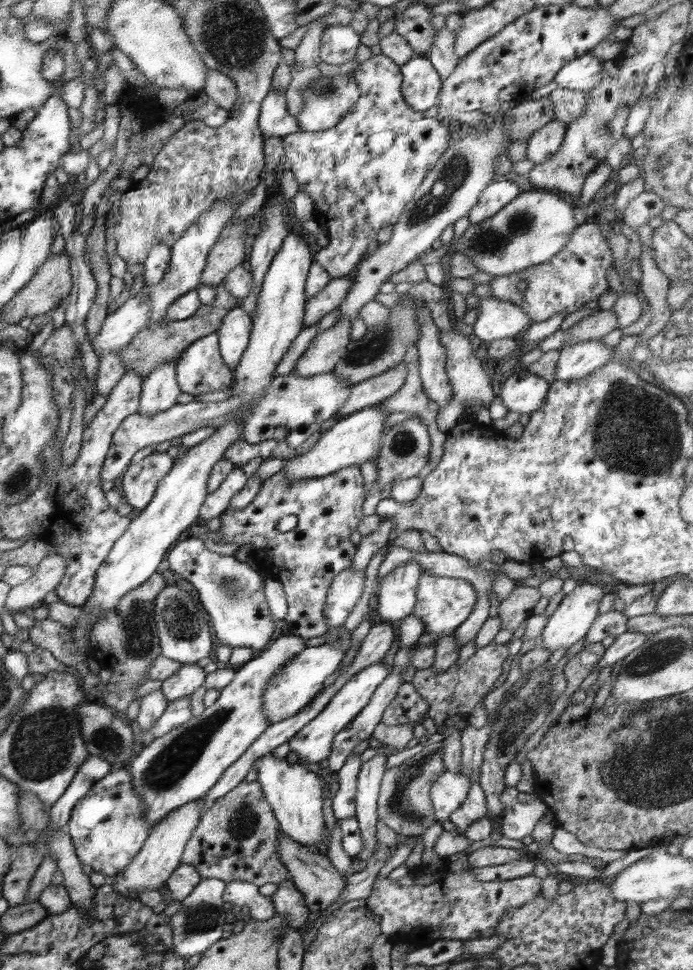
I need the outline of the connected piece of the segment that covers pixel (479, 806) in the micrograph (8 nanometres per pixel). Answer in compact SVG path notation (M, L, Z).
M476 781L470 782L470 791L464 803L452 812L449 820L461 835L468 831L470 824L486 817L485 795Z

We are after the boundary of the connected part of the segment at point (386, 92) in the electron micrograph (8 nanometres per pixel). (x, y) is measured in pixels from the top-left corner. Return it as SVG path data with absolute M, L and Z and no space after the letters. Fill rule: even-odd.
M372 55L370 59L360 63L351 75L358 83L361 95L334 128L318 132L303 130L283 137L289 169L298 181L299 190L313 198L314 217L329 238L328 244L314 254L313 262L320 264L331 279L354 275L355 269L368 255L368 244L377 238L379 230L389 224L393 227L399 221L406 204L412 200L428 173L444 156L452 139L447 121L436 117L428 118L424 116L426 111L414 110L405 101L402 94L403 77L400 67L394 64L389 56ZM384 128L390 128L395 132L395 147L380 155L372 156L366 146L366 140L368 136Z

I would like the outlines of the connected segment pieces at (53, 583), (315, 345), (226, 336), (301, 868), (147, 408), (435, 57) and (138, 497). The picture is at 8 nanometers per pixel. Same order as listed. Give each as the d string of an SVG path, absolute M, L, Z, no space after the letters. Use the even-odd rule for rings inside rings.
M45 556L40 561L36 572L22 584L13 586L6 599L6 608L15 614L30 612L44 605L44 597L48 592L56 590L65 577L65 560L62 556Z
M340 320L332 328L318 333L306 352L298 358L292 371L303 377L333 372L350 345L352 322L353 320Z
M237 307L231 309L218 328L221 358L233 370L241 361L252 334L252 322L248 312Z
M278 828L278 840L279 855L290 873L289 878L292 879L294 887L304 895L304 903L308 905L307 907L310 911L307 923L298 929L301 936L304 937L313 927L313 922L315 922L327 908L338 903L340 895L342 895L344 889L346 889L347 876L339 872L334 865L332 865L326 854L314 852L310 847L286 837L286 835L280 831L280 828Z
M177 360L157 366L142 381L138 414L154 416L177 404L182 391L175 375L176 363Z
M446 27L437 30L434 34L434 40L429 54L429 61L433 68L440 75L441 81L448 79L452 72L457 68L461 58L456 54L455 43L456 36Z
M166 452L163 454L153 453L137 463L131 463L124 476L122 475L122 494L127 503L136 510L142 510L152 500L158 483L170 472L174 463L175 460Z

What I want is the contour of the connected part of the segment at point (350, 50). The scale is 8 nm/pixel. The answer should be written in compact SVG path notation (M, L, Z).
M329 25L321 36L320 56L328 64L346 64L356 58L360 46L360 34L350 25Z

